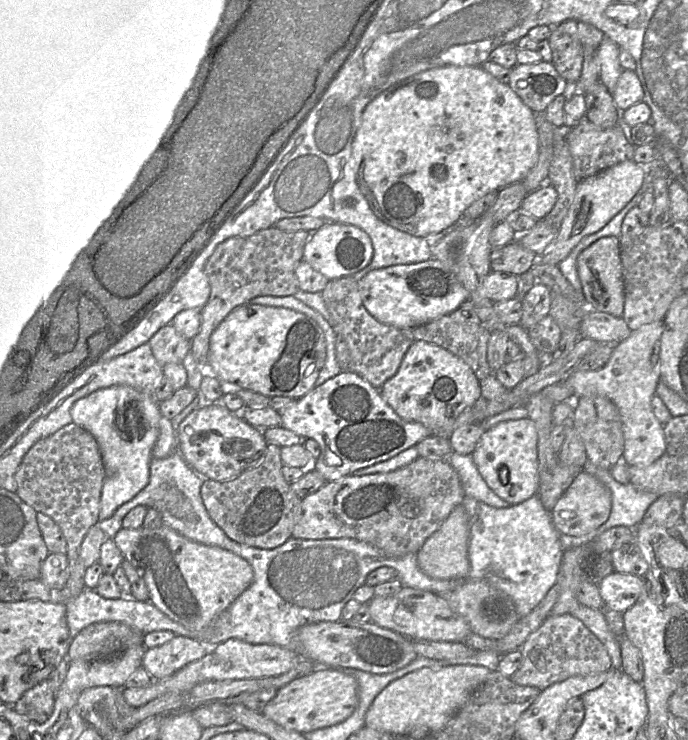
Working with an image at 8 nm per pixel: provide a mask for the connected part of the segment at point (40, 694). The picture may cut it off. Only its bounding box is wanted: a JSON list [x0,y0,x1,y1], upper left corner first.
[13,680,55,723]

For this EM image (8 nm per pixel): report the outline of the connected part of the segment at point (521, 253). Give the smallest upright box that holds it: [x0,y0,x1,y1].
[490,239,536,275]

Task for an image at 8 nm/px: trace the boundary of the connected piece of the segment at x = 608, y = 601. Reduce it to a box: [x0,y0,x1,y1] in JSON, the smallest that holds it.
[598,571,643,613]

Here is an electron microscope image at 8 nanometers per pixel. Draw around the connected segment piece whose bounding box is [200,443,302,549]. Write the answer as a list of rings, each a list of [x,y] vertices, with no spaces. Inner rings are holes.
[[[269,443],[263,460],[257,466],[244,471],[232,480],[208,479],[202,484],[200,493],[207,512],[230,539],[251,547],[274,549],[292,537],[293,528],[301,516],[302,499],[292,491],[290,483],[282,474],[283,463],[280,453],[280,446]]]

